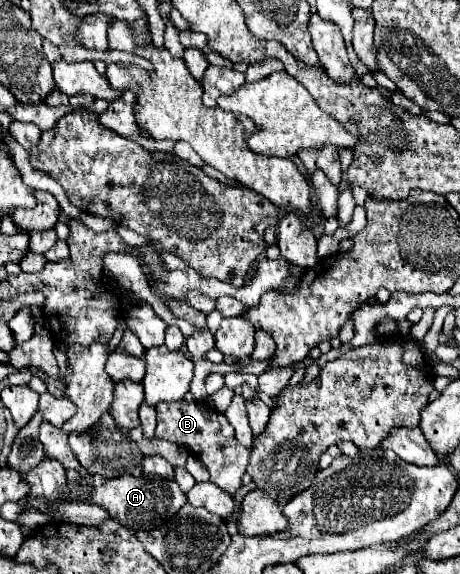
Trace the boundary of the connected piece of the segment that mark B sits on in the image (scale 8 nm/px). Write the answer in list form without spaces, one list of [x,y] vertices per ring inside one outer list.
[[[196,401],[158,403],[156,411],[158,411],[158,425],[156,425],[154,435],[160,439],[168,439],[176,445],[188,447],[188,451],[196,455],[208,467],[210,481],[216,483],[226,493],[234,495],[242,485],[242,475],[246,473],[252,449],[238,443],[238,439],[234,437],[232,425],[224,417],[224,413],[218,413],[208,403],[196,403]]]

